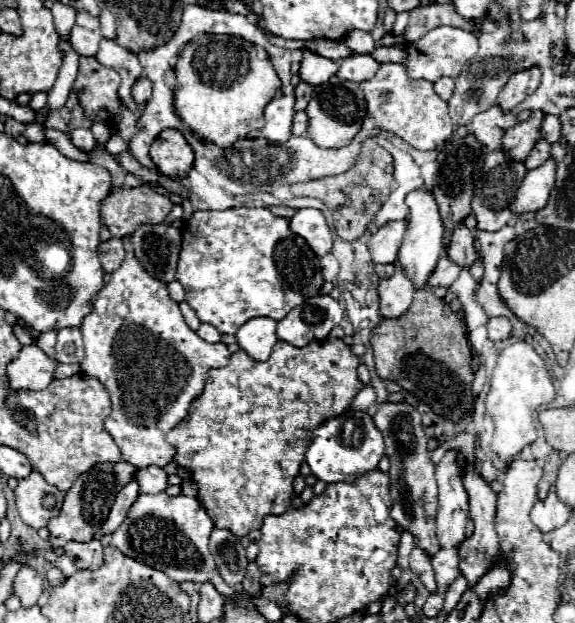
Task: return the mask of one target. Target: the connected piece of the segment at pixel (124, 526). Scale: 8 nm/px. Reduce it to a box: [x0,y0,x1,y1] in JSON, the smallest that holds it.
[111,493,235,601]

